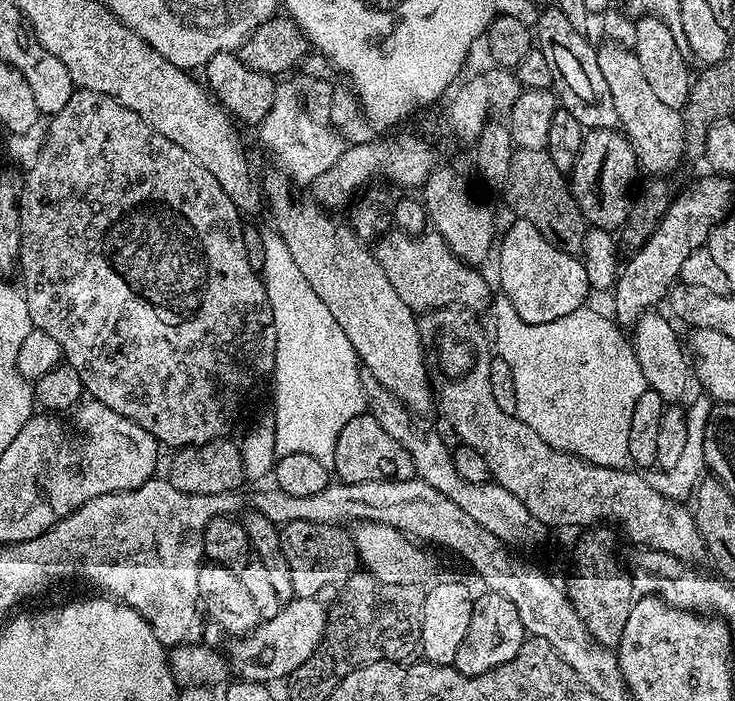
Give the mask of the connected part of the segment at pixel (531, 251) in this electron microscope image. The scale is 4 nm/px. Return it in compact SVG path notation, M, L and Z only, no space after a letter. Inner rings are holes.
M516 218L508 229L503 229L498 240L498 252L500 248L500 288L504 291L504 300L514 306L518 318L522 318L528 324L547 324L549 320L555 320L561 316L567 318L574 310L580 308L590 295L590 287L585 265L576 261L571 251L552 244L530 222Z

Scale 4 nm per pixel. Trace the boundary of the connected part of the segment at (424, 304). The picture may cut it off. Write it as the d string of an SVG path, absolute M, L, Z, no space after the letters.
M400 230L385 231L375 241L374 255L386 278L390 278L390 286L398 290L398 298L417 314L435 308L480 308L488 300L483 274L456 256L438 231L428 230L415 238Z

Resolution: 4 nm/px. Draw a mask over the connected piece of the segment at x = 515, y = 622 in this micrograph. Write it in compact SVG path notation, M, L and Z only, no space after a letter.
M481 591L473 599L470 627L466 630L466 638L462 638L462 646L458 646L458 654L454 654L451 667L457 668L467 676L486 674L514 658L523 646L526 633L522 619L518 616L514 604L500 593Z

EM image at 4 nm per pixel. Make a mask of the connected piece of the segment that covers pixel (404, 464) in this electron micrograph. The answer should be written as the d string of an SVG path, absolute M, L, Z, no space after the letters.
M361 414L350 418L346 426L342 426L342 434L338 434L338 446L334 450L331 463L345 484L362 485L377 480L400 481L411 480L416 476L416 467L406 450L406 446L386 434L370 414Z

